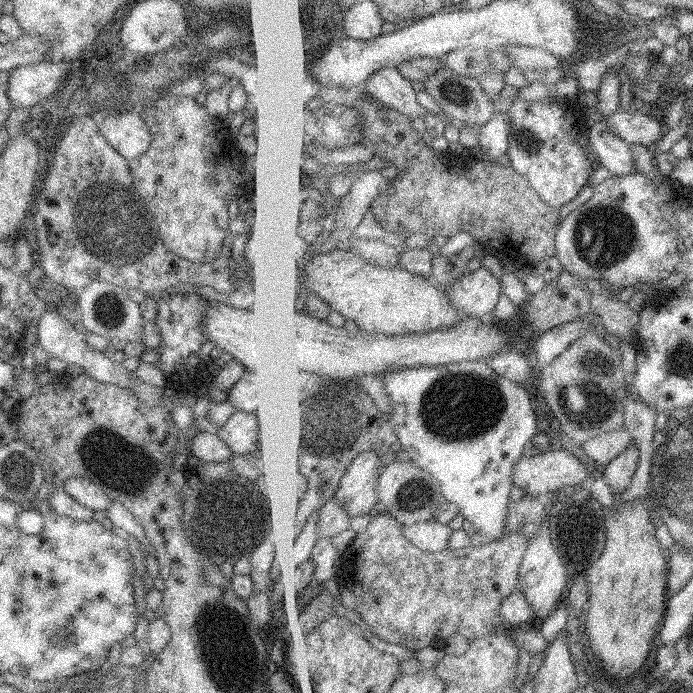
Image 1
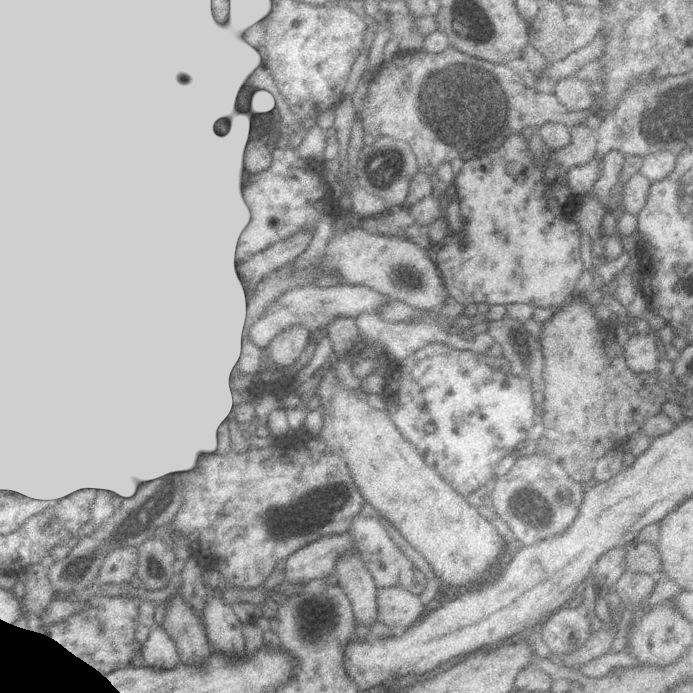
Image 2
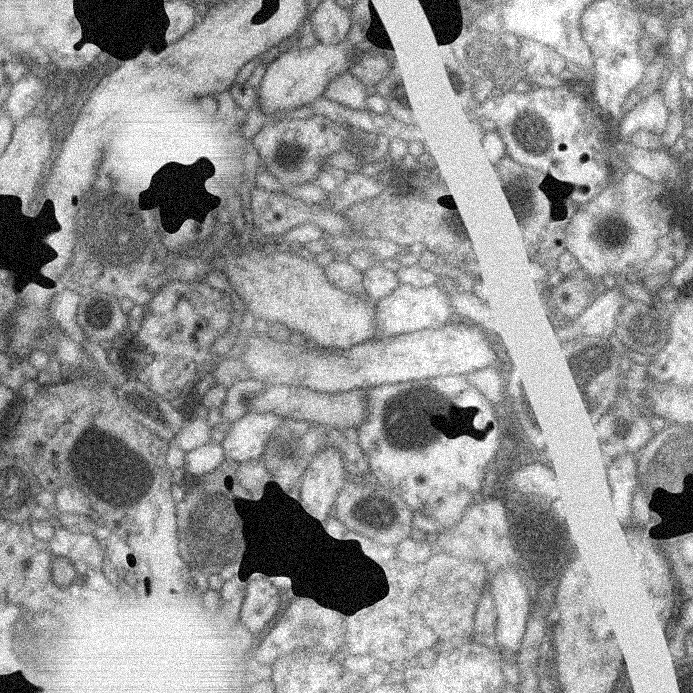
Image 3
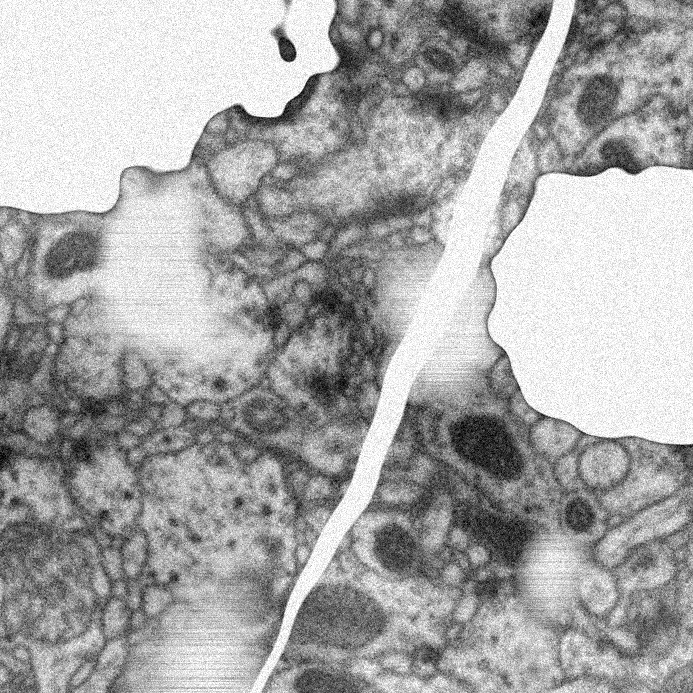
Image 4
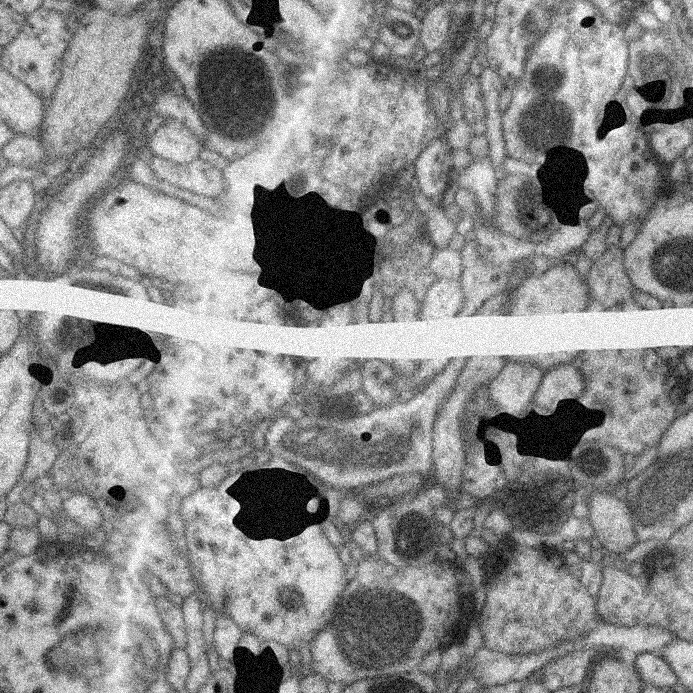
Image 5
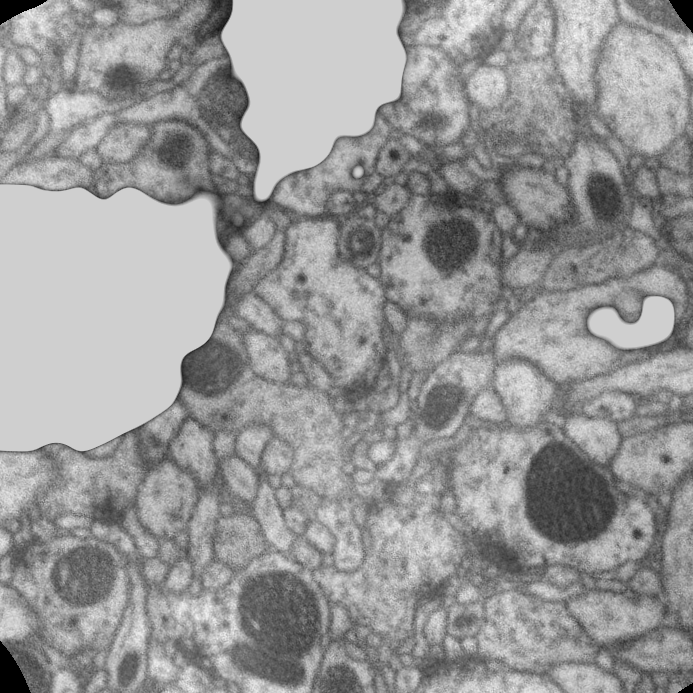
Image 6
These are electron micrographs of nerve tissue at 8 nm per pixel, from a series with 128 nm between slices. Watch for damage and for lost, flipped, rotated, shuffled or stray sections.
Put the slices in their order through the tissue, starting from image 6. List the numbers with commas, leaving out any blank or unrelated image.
6, 4, 5, 2, 3, 1

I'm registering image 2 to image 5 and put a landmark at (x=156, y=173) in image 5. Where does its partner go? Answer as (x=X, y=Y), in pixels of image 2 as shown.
(x=424, y=588)

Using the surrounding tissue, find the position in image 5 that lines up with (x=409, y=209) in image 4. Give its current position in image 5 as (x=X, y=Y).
(x=401, y=180)

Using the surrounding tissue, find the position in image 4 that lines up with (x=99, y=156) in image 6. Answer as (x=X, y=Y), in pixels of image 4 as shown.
(x=420, y=669)

